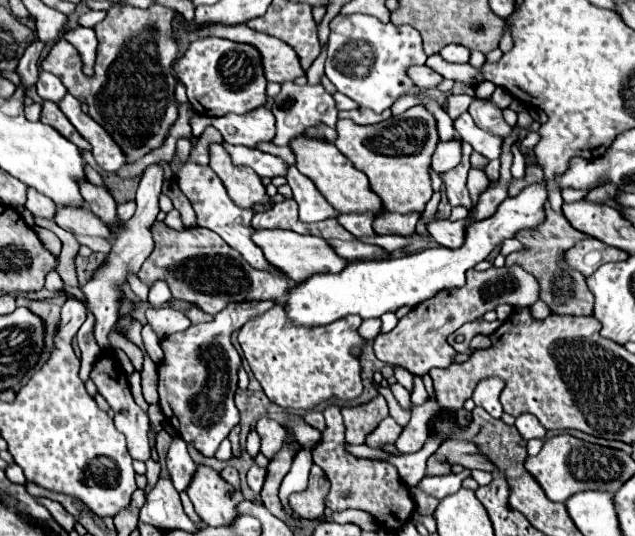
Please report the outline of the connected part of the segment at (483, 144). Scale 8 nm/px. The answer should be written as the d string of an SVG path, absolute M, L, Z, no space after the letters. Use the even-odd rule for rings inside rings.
M462 113L454 121L454 127L460 133L462 141L470 143L474 147L474 151L482 153L488 159L498 159L500 157L500 153L502 153L502 137L476 127L476 123L472 121L472 117L468 113Z

